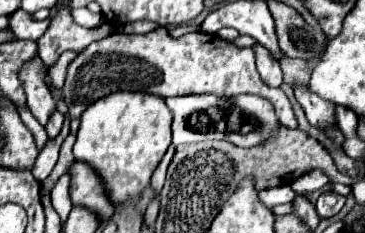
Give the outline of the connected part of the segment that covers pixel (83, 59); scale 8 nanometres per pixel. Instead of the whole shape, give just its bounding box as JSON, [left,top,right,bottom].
[32,27,296,181]

